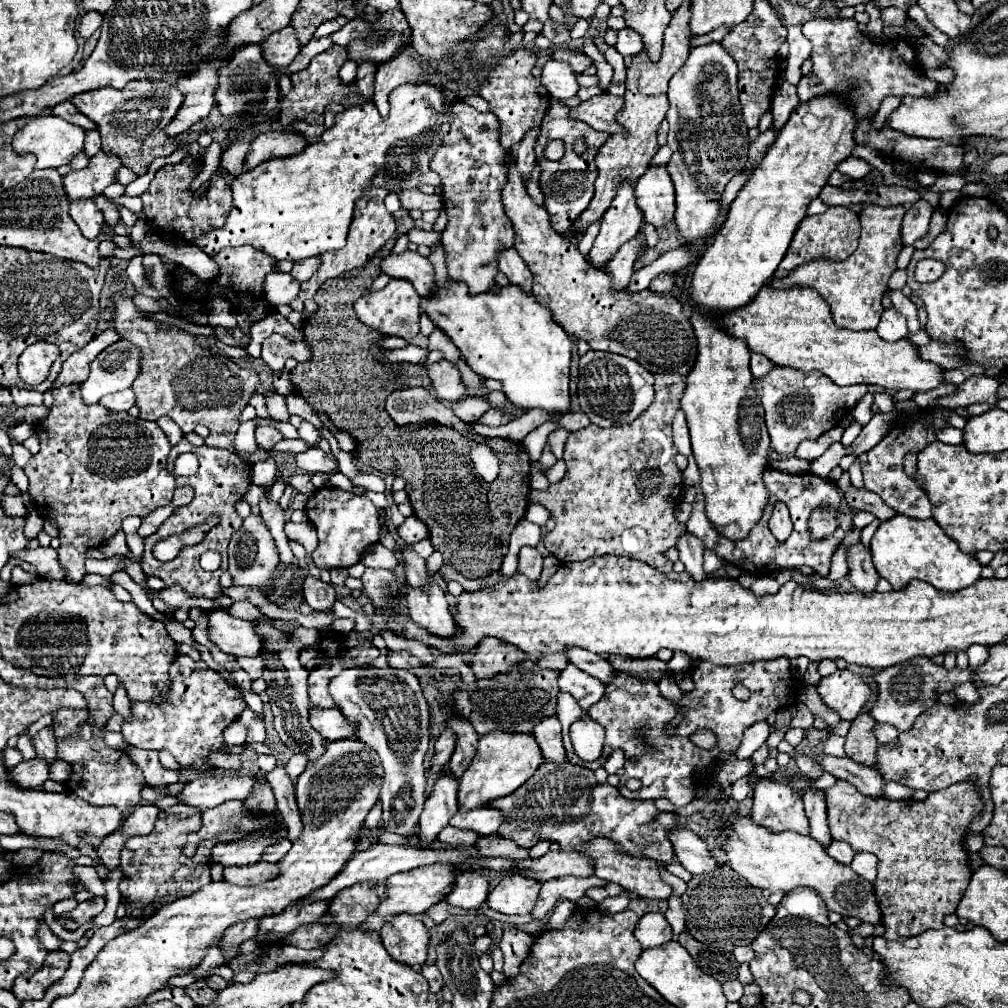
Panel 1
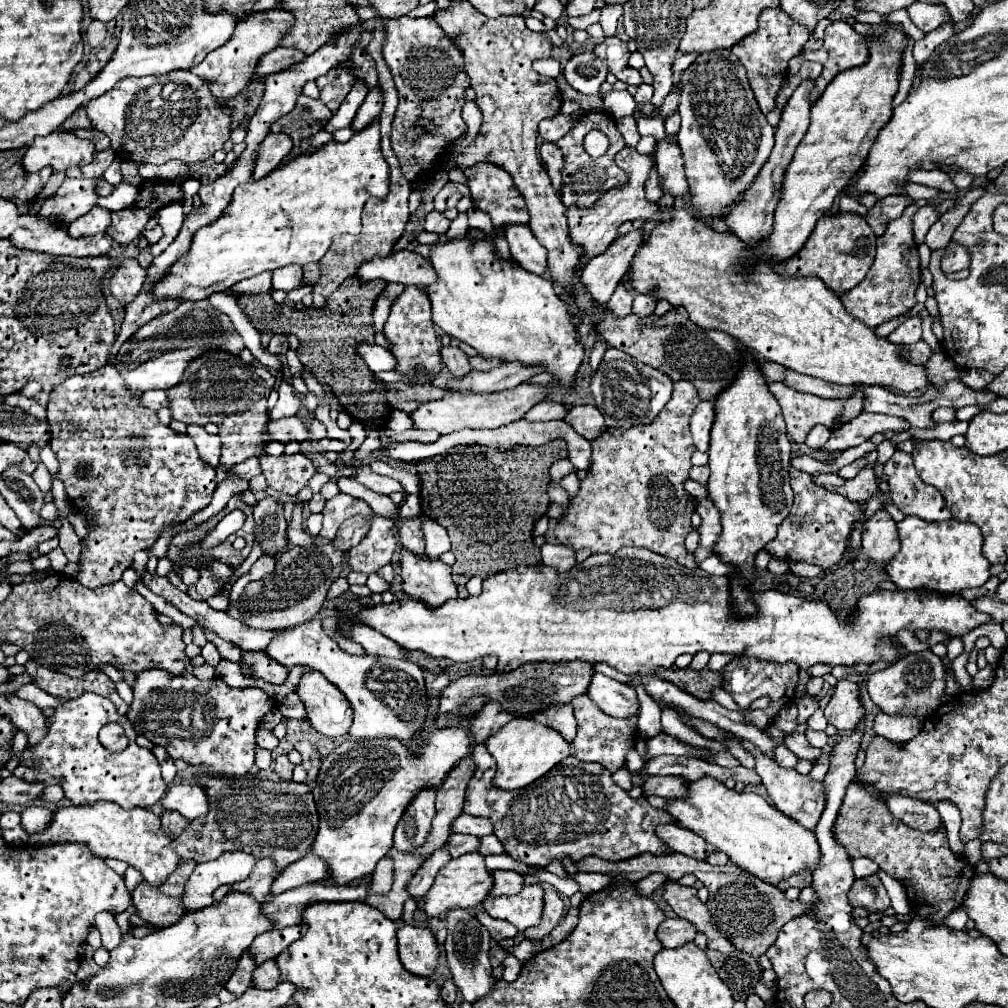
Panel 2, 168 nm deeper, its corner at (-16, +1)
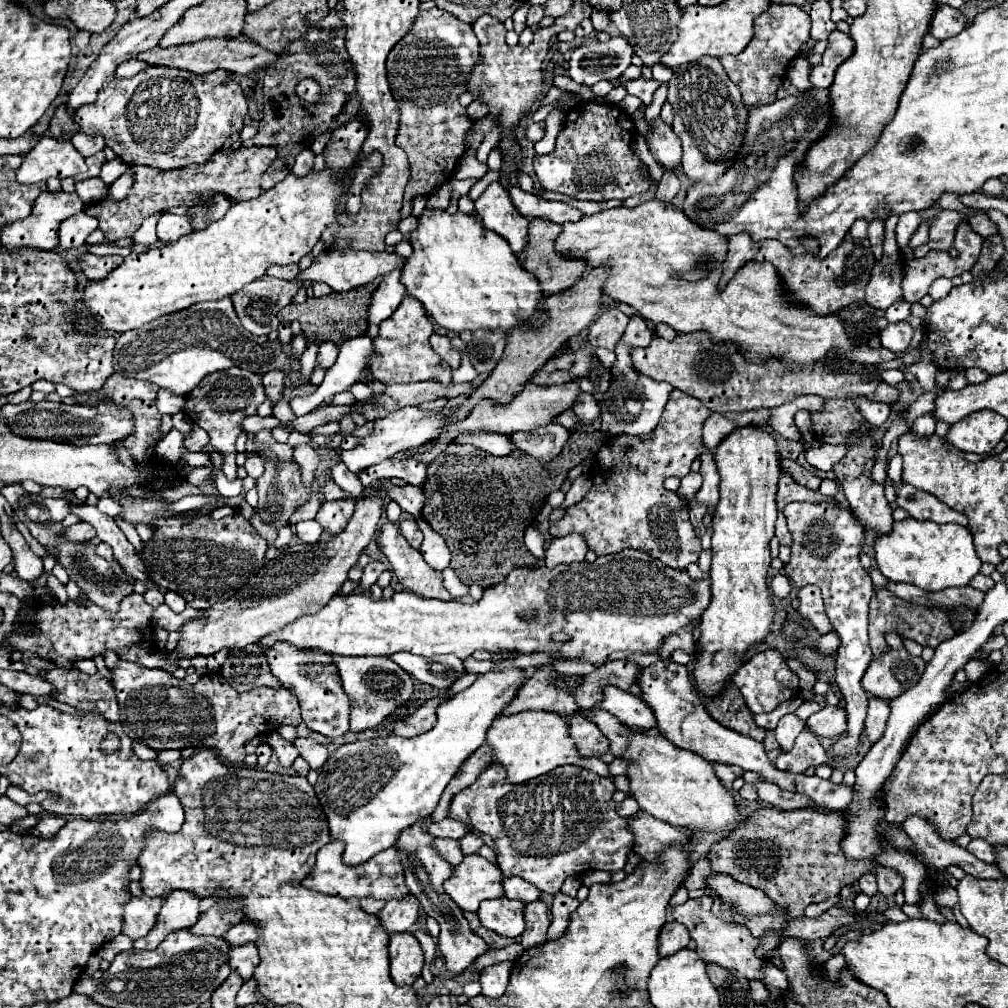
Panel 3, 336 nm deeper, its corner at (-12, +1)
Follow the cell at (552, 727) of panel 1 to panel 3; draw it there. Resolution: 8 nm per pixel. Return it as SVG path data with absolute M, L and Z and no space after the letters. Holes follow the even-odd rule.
M540 666L536 674L520 688L516 698L506 706L504 714L516 714L522 710L548 710L560 716L570 716L578 710L578 704L572 696L572 688L578 686L582 676L566 676L566 688L556 684L558 674L552 666Z

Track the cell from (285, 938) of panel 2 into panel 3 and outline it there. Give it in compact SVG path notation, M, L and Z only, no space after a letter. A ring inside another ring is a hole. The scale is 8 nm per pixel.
M256 944L232 948L232 950L228 952L228 964L230 964L230 968L232 968L234 972L238 972L244 982L252 978L254 968L256 968L258 962L260 962L260 958L258 958Z

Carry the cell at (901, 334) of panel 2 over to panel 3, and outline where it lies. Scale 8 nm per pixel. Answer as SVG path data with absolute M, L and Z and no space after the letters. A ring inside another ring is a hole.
M896 322L896 324L888 324L882 332L880 332L880 342L882 348L888 348L892 352L904 352L910 346L912 340L912 326L908 322Z

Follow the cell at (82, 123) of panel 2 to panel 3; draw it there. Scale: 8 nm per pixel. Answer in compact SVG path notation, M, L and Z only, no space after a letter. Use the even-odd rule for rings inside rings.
M60 104L60 106L56 108L52 120L50 120L48 136L52 136L52 138L60 138L60 134L66 134L66 132L76 134L78 130L80 130L80 128L78 128L76 122L74 122L74 114L68 114L68 112L66 112L66 106Z

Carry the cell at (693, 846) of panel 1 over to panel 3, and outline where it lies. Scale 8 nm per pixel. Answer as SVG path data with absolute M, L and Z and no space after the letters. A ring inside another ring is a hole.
M636 812L628 820L628 828L634 832L632 850L652 864L658 860L668 844L686 844L690 836L686 830L674 828L668 822L652 818L644 812Z

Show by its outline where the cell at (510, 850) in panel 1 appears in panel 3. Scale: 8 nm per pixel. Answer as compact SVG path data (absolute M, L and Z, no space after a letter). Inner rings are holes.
M468 832L462 840L460 840L460 848L462 848L462 854L468 856L468 854L476 854L480 848L482 848L482 838L478 834L472 834Z

